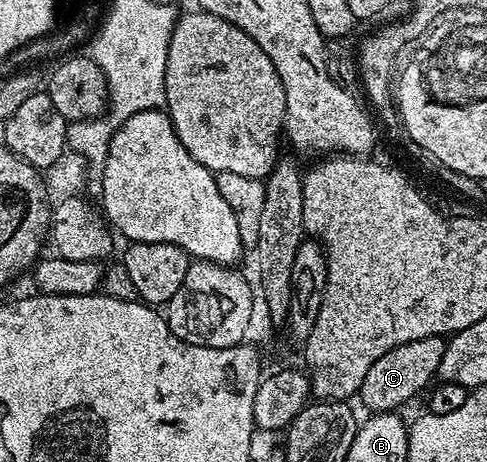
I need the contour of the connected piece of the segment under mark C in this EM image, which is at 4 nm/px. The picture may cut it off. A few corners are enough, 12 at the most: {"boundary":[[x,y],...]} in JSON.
{"boundary":[[426,336],[378,356],[358,401],[399,411],[438,375],[445,339]]}

